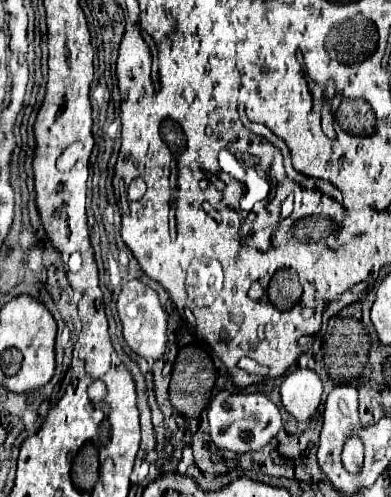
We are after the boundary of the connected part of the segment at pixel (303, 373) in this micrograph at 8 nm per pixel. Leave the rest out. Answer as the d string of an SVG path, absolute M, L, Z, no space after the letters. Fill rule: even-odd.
M294 370L280 388L284 410L298 422L314 418L322 396L322 378L314 370Z

